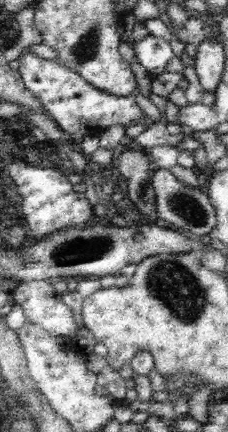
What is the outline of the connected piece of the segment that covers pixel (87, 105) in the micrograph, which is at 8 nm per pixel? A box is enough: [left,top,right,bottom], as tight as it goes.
[19,48,147,135]

